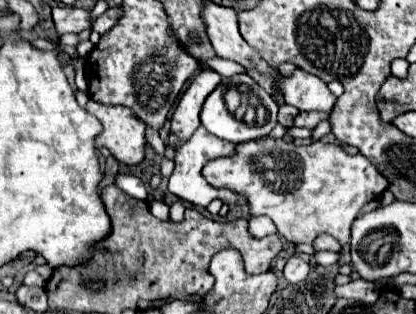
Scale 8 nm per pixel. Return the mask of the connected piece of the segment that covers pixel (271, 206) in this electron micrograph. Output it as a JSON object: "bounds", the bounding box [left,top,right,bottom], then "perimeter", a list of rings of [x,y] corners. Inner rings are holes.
{"bounds":[203,136,389,246],"perimeter":[[[271,136],[237,146],[235,156],[207,162],[203,176],[211,186],[245,194],[251,216],[269,216],[275,222],[277,232],[291,244],[311,244],[319,234],[325,232],[337,238],[341,246],[347,246],[351,242],[351,224],[361,214],[361,208],[377,200],[389,188],[387,178],[365,156],[351,156],[339,144],[313,142],[309,146],[295,146],[291,142],[287,144],[283,140],[273,140]]]}

